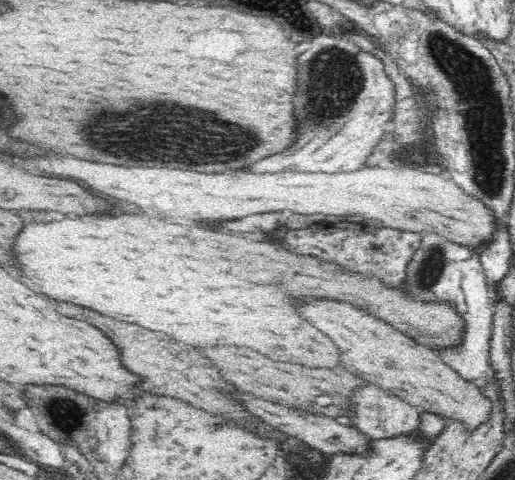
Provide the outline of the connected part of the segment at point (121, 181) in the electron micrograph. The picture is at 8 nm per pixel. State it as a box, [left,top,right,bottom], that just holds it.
[16,156,496,250]

